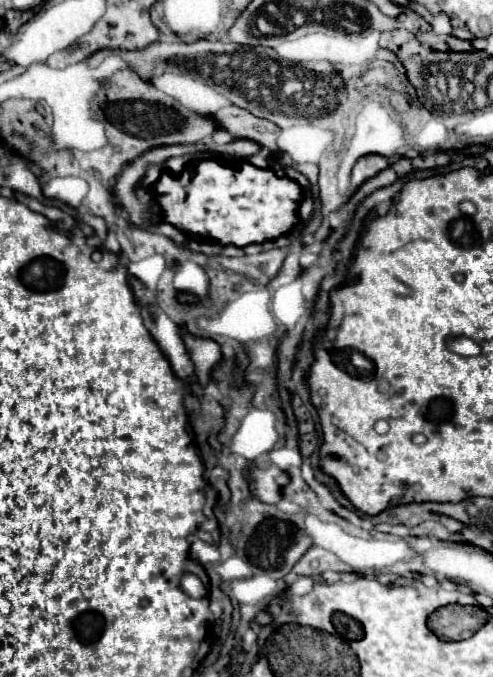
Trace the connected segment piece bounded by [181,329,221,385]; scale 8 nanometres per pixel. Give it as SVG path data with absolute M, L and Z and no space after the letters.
M181 329L181 335L183 335L185 345L187 345L189 353L191 353L191 359L195 363L195 375L197 375L199 383L207 385L209 383L209 371L221 359L219 345L215 341L211 341L211 339L191 337L185 329Z

